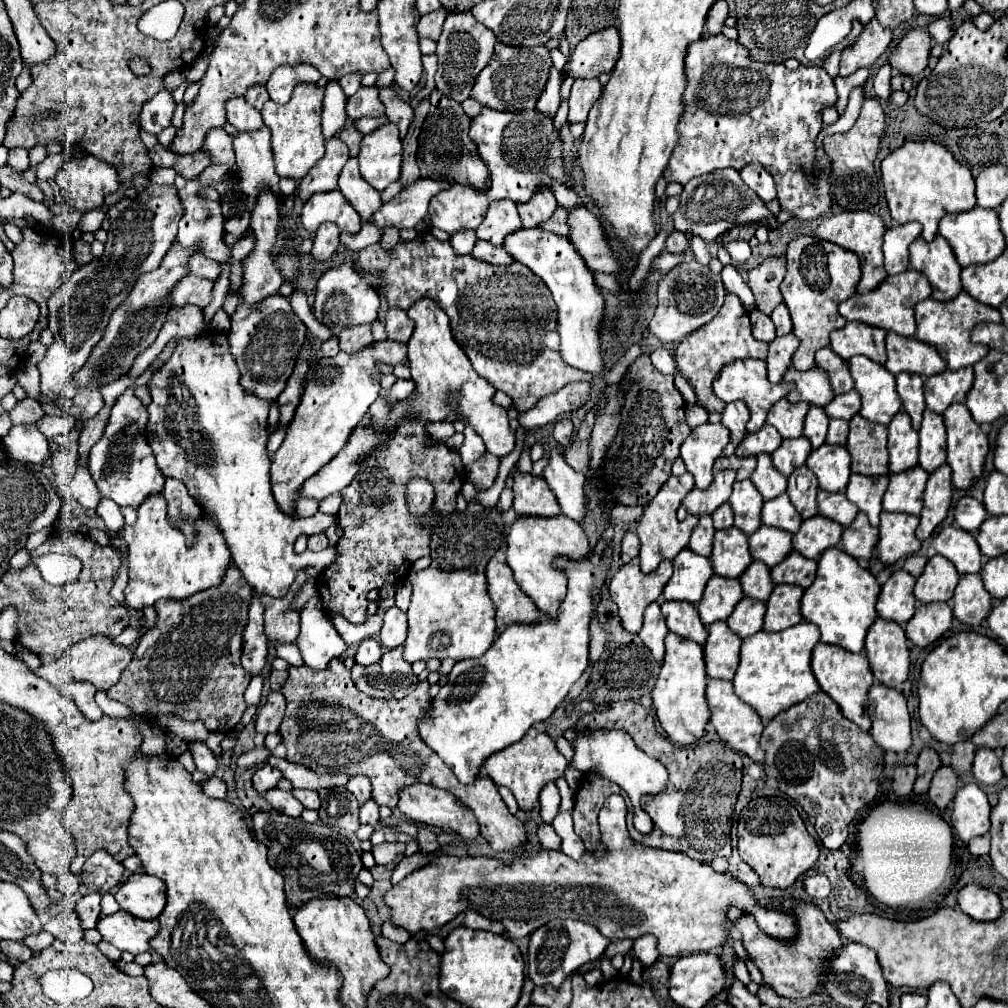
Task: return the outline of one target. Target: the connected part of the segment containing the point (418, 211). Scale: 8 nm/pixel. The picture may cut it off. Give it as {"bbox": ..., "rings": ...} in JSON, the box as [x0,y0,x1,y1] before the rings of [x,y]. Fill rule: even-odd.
{"bbox":[372,178,450,232],"rings":[[[420,178],[412,186],[404,188],[390,202],[382,204],[382,208],[372,216],[372,220],[382,232],[388,226],[394,226],[398,230],[414,228],[428,214],[428,202],[432,194],[438,194],[444,188],[450,188],[450,184],[428,182],[428,178]]]}

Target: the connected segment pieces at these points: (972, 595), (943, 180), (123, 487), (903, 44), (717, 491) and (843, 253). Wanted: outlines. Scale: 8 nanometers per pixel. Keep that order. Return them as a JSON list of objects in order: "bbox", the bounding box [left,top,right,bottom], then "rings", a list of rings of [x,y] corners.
[{"bbox":[952,574,992,626],"rings":[[[966,574],[960,578],[954,590],[952,610],[954,616],[968,626],[980,626],[980,622],[988,618],[992,610],[992,596],[984,588],[980,574]]]},{"bbox":[882,142,976,240],"rings":[[[906,142],[882,160],[882,182],[892,218],[898,224],[920,222],[922,238],[934,240],[938,234],[938,222],[944,214],[964,212],[976,206],[974,178],[966,166],[962,166],[942,144]]]},{"bbox":[90,388,164,508],"rings":[[[128,388],[116,398],[108,426],[100,442],[90,450],[90,474],[100,490],[100,496],[114,500],[120,508],[138,508],[148,496],[160,494],[164,490],[164,476],[160,474],[156,460],[152,458],[152,450],[148,450],[148,442],[144,442],[146,418],[146,408],[134,396],[134,390]]]},{"bbox":[888,28,932,76],"rings":[[[914,28],[896,44],[888,62],[898,72],[914,76],[926,70],[930,48],[932,48],[930,34],[924,28]]]},{"bbox":[678,470,736,520],"rings":[[[722,470],[716,474],[714,482],[710,488],[706,490],[698,490],[694,488],[684,502],[678,508],[678,518],[684,520],[688,514],[700,516],[700,514],[712,514],[718,506],[722,506],[724,502],[728,502],[730,494],[732,494],[732,484],[736,480],[736,472],[734,470]]]},{"bbox":[782,236,860,370],"rings":[[[798,236],[792,240],[788,244],[786,260],[788,272],[782,282],[782,296],[794,322],[792,332],[800,340],[792,366],[796,370],[810,370],[814,368],[816,350],[830,344],[830,332],[846,324],[846,320],[838,314],[838,304],[856,292],[860,282],[860,260],[850,250],[812,236]]]}]

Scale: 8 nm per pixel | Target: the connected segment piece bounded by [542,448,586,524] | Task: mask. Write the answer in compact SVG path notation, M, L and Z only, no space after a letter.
M552 448L550 462L542 476L548 482L550 490L554 492L562 514L572 518L578 524L584 522L586 518L586 492L584 492L586 478L564 462L560 450Z

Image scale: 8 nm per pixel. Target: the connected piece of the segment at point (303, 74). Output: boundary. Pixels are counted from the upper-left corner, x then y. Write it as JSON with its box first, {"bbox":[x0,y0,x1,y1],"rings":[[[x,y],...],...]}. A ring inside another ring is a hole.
{"bbox":[266,64,320,104],"rings":[[[296,64],[296,66],[282,66],[276,68],[266,82],[266,90],[270,94],[270,100],[278,104],[286,104],[290,100],[290,94],[296,84],[300,82],[316,82],[320,78],[320,72],[314,66],[308,64]]]}

